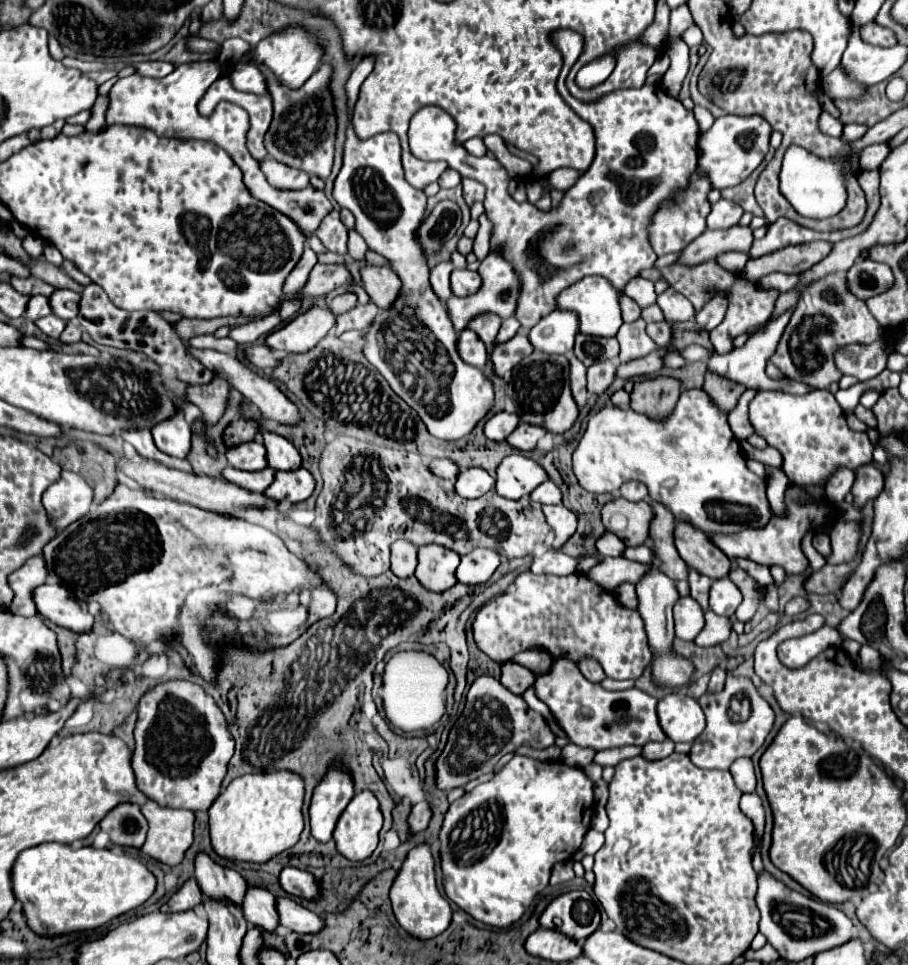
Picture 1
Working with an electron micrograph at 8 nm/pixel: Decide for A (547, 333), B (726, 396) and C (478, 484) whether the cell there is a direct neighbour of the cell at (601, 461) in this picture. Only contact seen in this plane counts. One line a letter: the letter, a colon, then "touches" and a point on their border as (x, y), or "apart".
A: apart
B: touches (713, 401)
C: apart

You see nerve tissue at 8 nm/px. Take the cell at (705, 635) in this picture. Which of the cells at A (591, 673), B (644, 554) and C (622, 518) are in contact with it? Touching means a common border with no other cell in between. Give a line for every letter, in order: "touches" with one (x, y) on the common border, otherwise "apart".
A: apart
B: apart
C: apart

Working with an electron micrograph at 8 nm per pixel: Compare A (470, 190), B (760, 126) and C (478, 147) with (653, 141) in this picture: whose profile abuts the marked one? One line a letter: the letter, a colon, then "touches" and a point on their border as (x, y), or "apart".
A: touches (478, 181)
B: touches (697, 151)
C: touches (472, 154)

